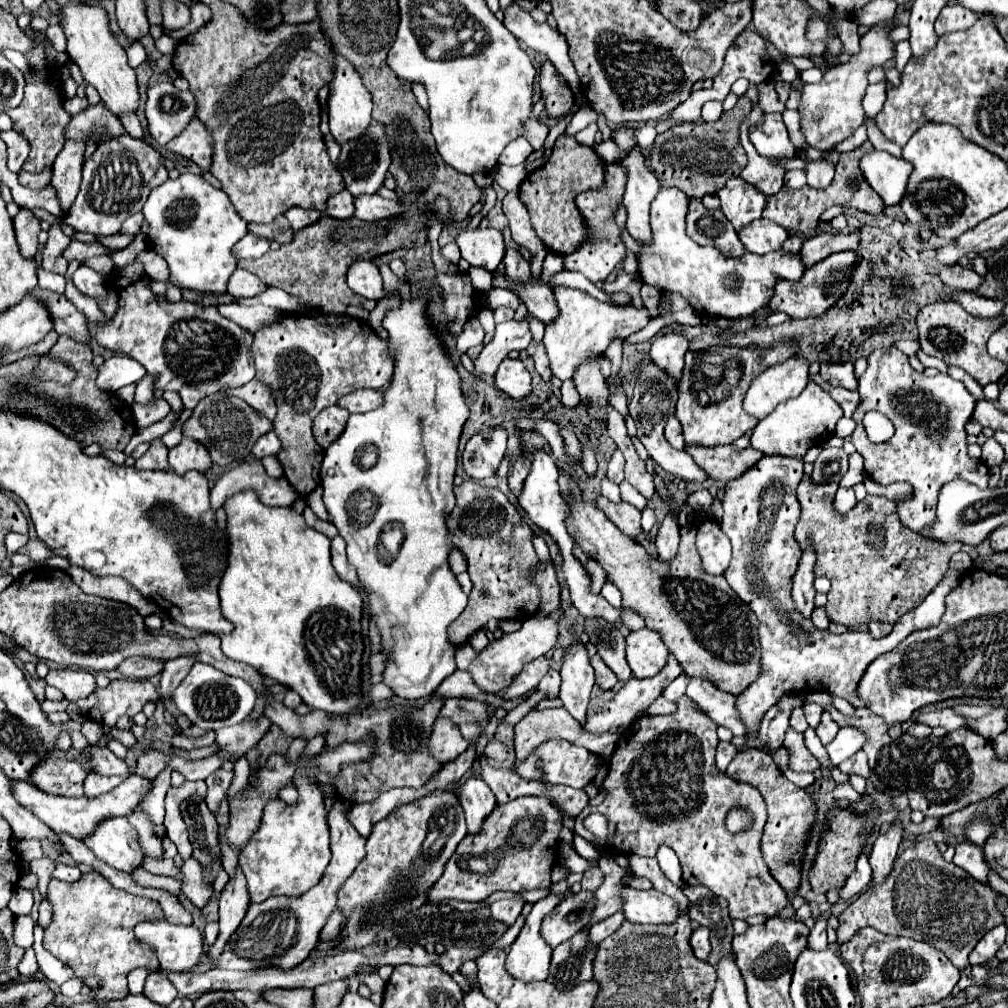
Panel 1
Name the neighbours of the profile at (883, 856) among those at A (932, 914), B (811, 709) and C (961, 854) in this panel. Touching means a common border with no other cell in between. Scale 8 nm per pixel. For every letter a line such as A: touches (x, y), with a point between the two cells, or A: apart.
A: touches (886, 876)
B: apart
C: apart

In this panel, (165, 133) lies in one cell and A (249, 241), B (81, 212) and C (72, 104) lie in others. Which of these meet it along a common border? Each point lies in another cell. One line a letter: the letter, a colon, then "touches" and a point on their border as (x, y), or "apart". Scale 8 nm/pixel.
A: apart
B: touches (155, 145)
C: apart

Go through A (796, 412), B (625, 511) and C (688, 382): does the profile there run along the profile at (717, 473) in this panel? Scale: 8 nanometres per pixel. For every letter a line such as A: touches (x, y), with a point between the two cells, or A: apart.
A: touches (756, 449)
B: apart
C: touches (708, 447)

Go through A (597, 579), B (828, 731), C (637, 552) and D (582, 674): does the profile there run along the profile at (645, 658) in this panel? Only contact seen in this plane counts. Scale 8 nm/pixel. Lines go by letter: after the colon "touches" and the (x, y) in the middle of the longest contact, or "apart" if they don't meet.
A: apart
B: apart
C: touches (662, 639)
D: apart

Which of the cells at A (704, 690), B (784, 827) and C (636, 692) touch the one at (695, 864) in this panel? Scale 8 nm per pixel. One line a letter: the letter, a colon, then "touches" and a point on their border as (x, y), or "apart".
A: touches (710, 717)
B: touches (763, 829)
C: touches (635, 719)

